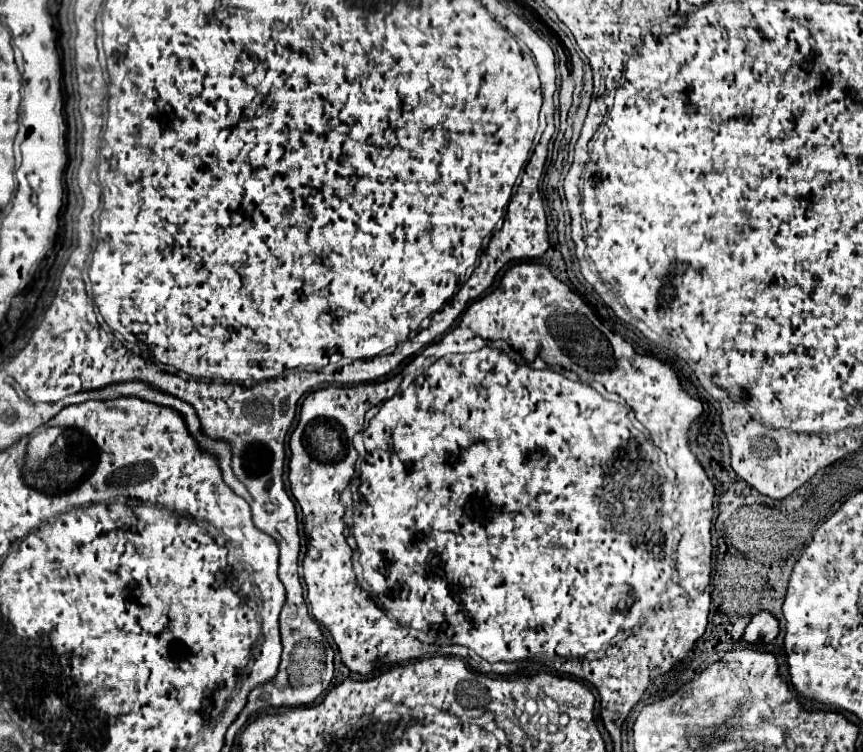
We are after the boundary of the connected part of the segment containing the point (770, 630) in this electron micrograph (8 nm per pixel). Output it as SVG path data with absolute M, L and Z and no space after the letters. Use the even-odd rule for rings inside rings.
M759 611L751 617L743 639L747 643L771 643L779 633L779 621L769 611Z

